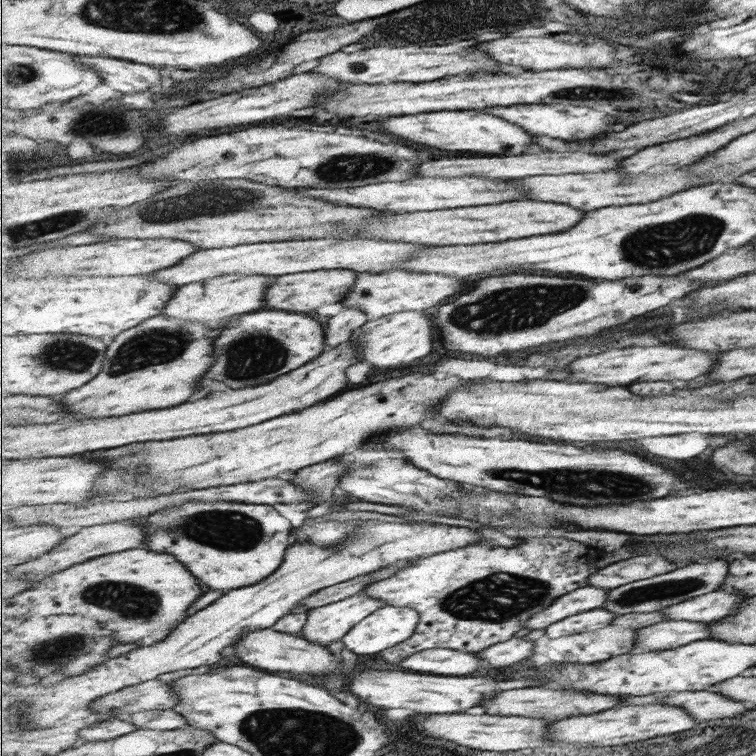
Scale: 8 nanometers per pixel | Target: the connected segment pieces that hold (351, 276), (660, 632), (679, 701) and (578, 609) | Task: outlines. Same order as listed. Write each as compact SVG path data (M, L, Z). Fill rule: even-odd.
M349 269L315 270L307 274L289 274L275 277L267 290L266 304L277 310L295 310L295 312L314 312L317 308L326 304L335 304L343 301L343 298L355 288L357 284L357 272Z
M667 620L639 629L637 646L643 653L656 650L671 650L686 646L689 642L712 639L711 623Z
M707 691L669 693L659 702L687 709L687 714L691 713L699 722L735 718L735 716L751 712L751 709L755 707L753 704L749 707L745 701L735 700L721 693Z
M593 585L581 587L565 594L543 612L531 616L525 627L530 630L549 628L551 624L555 624L559 620L603 606L607 602L607 598L609 598L609 589Z

